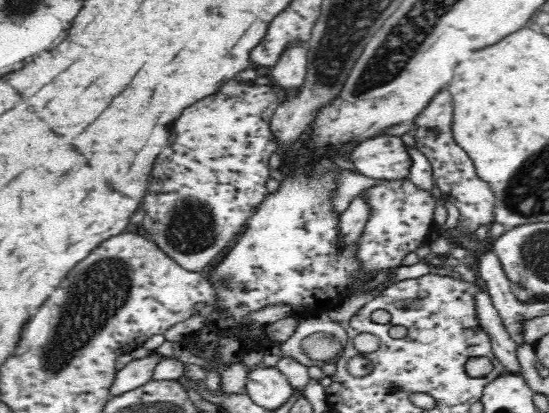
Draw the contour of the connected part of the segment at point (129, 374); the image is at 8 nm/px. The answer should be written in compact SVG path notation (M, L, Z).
M155 355L146 356L145 359L135 359L131 363L118 369L115 380L111 385L109 394L113 397L141 388L153 380L153 369L163 357Z

